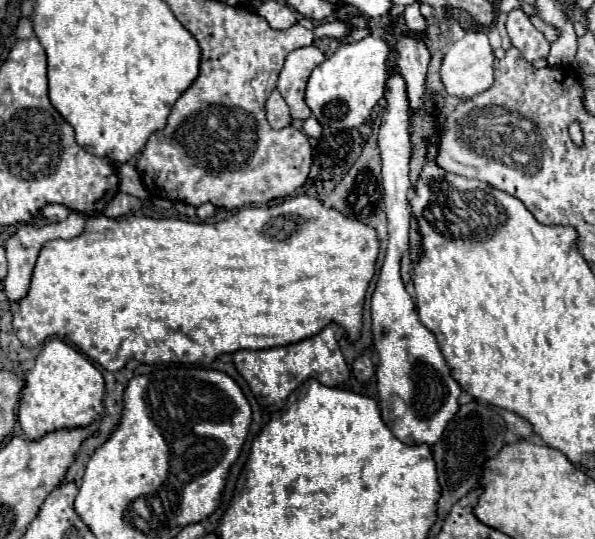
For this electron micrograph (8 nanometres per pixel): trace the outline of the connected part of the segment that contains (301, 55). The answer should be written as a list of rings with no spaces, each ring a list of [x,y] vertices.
[[[315,45],[295,49],[293,53],[287,55],[283,71],[279,73],[277,91],[287,101],[293,119],[305,121],[311,115],[311,109],[305,105],[305,85],[313,67],[317,67],[323,61],[325,55]]]

